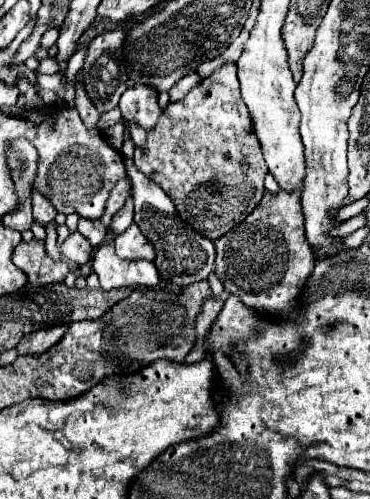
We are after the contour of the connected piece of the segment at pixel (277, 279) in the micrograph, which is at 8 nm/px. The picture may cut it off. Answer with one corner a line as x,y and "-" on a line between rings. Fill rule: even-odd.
267,191
259,207
243,223
215,241
215,249
217,277
249,309
261,315
299,311
297,299
313,271
315,255
303,235
303,211
297,193

